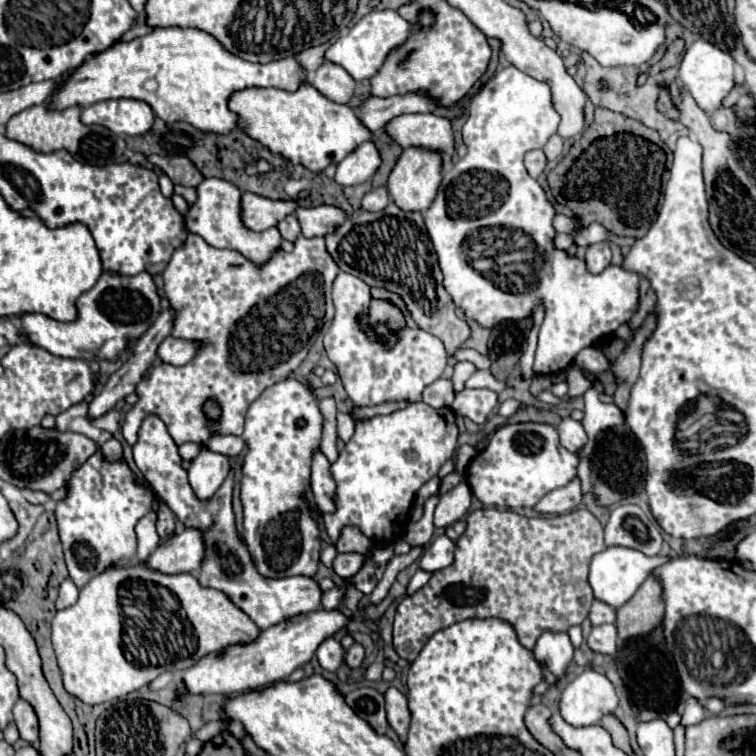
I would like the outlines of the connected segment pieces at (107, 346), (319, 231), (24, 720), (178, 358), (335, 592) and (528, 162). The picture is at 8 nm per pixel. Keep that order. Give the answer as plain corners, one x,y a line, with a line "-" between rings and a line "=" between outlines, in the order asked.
147,271
137,275
101,273
97,283
77,301
77,317
69,323
55,321
43,313
23,313
21,333
31,345
47,349
57,357
71,359
117,359
127,347
127,341
141,337
159,315
157,287
=
331,205
295,209
295,217
301,225
303,237
325,237
345,221
345,213
339,207
331,207
=
19,699
13,707
13,715
15,715
15,723
19,727
21,739
25,739
29,743
37,741
39,739
39,721
37,721
33,707
25,699
=
165,337
157,347
157,355
163,363
185,365
187,361
191,361
191,357
195,357
195,345
191,345
189,341
179,341
175,337
=
342,584
324,592
321,598
323,609
332,610
338,608
344,598
346,589
347,585
=
541,149
529,151
529,153
525,155
525,169
527,169
527,173
529,173
531,177
539,177
539,175
543,173
545,165
547,165
547,157
545,157
545,153
543,153

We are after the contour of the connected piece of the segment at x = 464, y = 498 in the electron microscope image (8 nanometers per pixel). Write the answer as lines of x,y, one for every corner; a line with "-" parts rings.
463,479
455,489
441,495
441,501
435,509
435,527
449,527
455,521
463,519
471,503
471,489
469,483

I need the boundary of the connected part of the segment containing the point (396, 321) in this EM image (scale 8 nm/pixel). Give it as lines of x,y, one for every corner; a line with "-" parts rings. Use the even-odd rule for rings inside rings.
373,299
371,301
371,313
369,313
369,321
383,321
383,323
389,323
393,329
399,329
405,325
405,319
401,315
401,311
389,303
389,301
379,301
379,299

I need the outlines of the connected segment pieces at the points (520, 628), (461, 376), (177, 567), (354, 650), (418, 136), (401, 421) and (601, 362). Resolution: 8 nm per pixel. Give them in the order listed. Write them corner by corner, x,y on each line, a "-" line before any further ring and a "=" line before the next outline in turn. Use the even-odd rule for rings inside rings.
477,509
467,515
467,527
457,541
453,565
435,571
425,587
411,597
407,595
399,603
393,623
395,651
401,659
413,661
433,633
471,617
497,617
509,621
515,627
519,641
527,649
533,649
537,637
545,629
567,631
571,625
583,623
583,619
589,615
589,607
594,600
587,581
589,563
593,555
605,547
603,527
587,509
577,509
555,517
523,517
513,511
=
468,361
457,362
457,365
454,366
454,373
451,380
457,393
465,388
465,381
467,381
473,371
475,371
475,367
-
469,367
471,367
471,371
465,371
465,369
469,369
=
185,529
179,535
173,535
167,543
159,545
159,549
145,561
151,569
159,569
161,573
193,573
197,575
201,563
205,559
205,531
201,529
=
353,643
353,647
347,651
347,655
345,655
345,663
351,667
351,669
355,669
355,667
360,667
361,663
365,658
365,649
359,645
359,643
=
403,113
385,125
385,133
401,147
427,147
443,153
443,163
451,163
453,131
445,117
433,113
=
425,403
407,405
405,409
393,411
389,415
375,415
369,419
355,419
355,433
345,443
337,461
331,465
331,477
337,485
335,489
335,511
321,513
327,535
337,543
343,527
357,527
375,545
385,545
403,535
407,525
407,515
413,505
417,489
437,475
439,467
453,457
457,449
457,425
455,413
451,409
437,411
=
585,347
585,349
581,349
581,351
575,355
575,365
577,365
577,367
583,367
583,369
595,373
595,375
599,375
599,373
603,373
603,371
609,369
607,357
605,357
601,351
597,351
595,347

